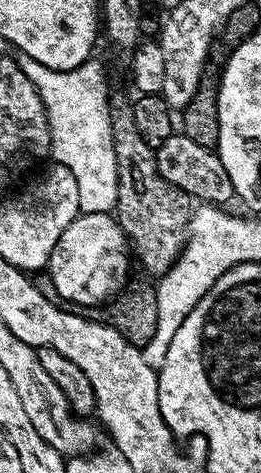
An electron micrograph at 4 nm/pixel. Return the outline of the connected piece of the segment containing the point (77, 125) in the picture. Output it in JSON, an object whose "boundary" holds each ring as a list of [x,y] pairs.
{"boundary":[[[21,57],[20,66],[34,84],[46,108],[52,137],[51,157],[74,172],[78,180],[80,214],[112,214],[118,196],[116,153],[112,143],[112,117],[108,111],[110,93],[104,70],[89,60],[73,70],[51,70],[32,58]]]}

